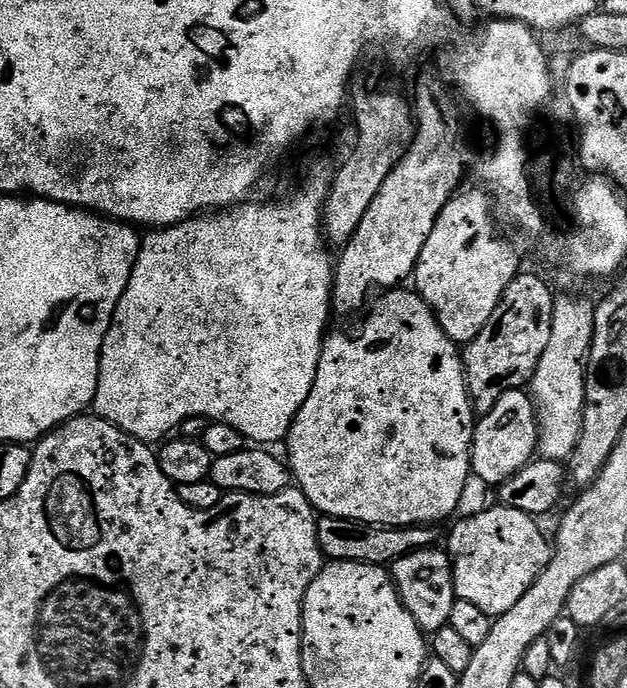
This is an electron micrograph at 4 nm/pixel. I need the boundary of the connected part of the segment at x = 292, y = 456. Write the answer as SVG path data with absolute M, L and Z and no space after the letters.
M404 290L385 291L381 295L384 297L376 305L373 303L367 309L363 317L364 325L361 326L357 336L347 336L344 332L334 333L333 331L325 339L324 349L318 362L318 374L310 390L310 398L302 402L302 410L298 410L286 441L286 447L288 447L286 464L291 471L291 479L295 487L299 488L302 494L306 494L306 498L317 513L343 520L355 520L358 524L374 524L386 528L432 526L435 525L435 520L446 519L459 506L472 470L474 413L472 400L468 396L468 384L464 380L461 349L442 330L438 318L432 313L431 306L420 297L419 292L400 291Z

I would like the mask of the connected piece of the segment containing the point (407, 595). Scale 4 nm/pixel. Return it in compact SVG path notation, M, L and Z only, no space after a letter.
M439 547L423 548L406 554L390 565L392 580L396 583L398 594L410 610L414 622L418 622L421 632L431 634L448 627L450 610L454 610L456 587L452 573L452 557Z

